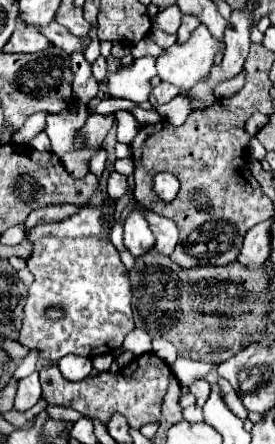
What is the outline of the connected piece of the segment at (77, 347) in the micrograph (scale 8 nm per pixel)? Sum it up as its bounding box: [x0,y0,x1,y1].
[18,194,135,361]

